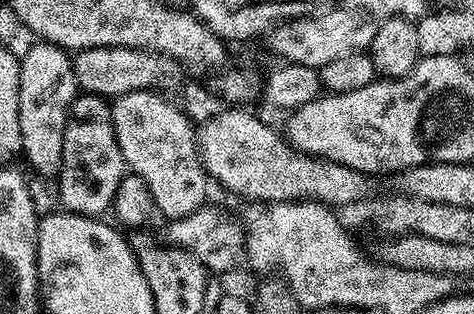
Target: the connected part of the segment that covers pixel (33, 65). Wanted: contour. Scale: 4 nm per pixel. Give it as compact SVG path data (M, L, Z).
M37 41L20 58L20 87L18 112L20 113L20 148L28 162L40 174L59 175L62 160L64 119L70 105L60 82L69 81L70 54L60 46Z

